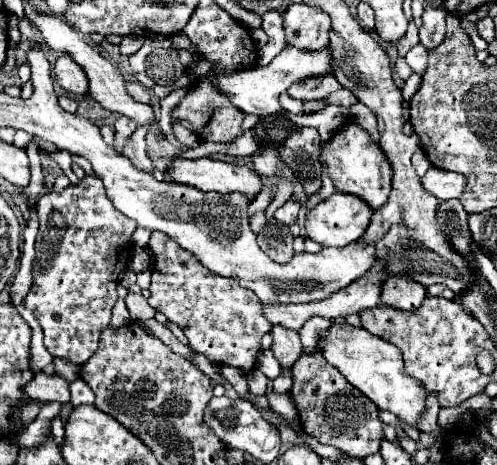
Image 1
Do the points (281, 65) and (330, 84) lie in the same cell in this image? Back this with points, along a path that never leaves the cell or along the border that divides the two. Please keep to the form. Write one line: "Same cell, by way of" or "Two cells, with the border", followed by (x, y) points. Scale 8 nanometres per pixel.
Two cells, with the border (287, 93), (288, 88), (291, 88), (292, 84), (300, 83), (301, 81), (307, 80), (309, 77), (333, 74)

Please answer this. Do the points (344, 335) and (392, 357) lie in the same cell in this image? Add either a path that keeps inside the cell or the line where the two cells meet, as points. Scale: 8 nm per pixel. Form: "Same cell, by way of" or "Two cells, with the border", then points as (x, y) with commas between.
Same cell, by way of (387, 352)

